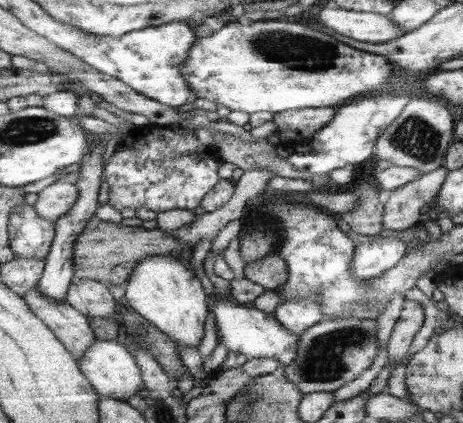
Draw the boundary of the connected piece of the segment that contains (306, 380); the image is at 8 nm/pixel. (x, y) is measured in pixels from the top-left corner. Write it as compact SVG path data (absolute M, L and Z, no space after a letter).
M356 316L322 320L301 335L298 357L286 367L284 375L293 381L303 394L335 392L344 384L358 379L375 362L381 343L377 331L379 321Z

